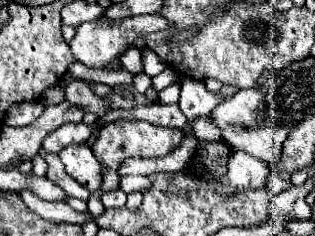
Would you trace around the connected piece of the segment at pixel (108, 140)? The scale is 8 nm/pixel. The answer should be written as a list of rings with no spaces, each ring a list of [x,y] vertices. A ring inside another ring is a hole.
[[[116,121],[104,125],[100,131],[98,141],[94,143],[92,151],[96,159],[102,163],[103,175],[101,191],[118,189],[121,176],[118,174],[118,163],[126,157],[166,157],[170,155],[176,147],[182,145],[184,141],[184,131],[182,129],[172,129],[172,127],[160,127],[160,125],[150,125],[148,121]]]

